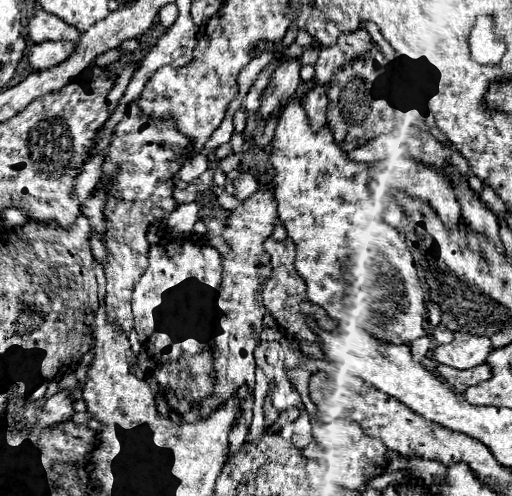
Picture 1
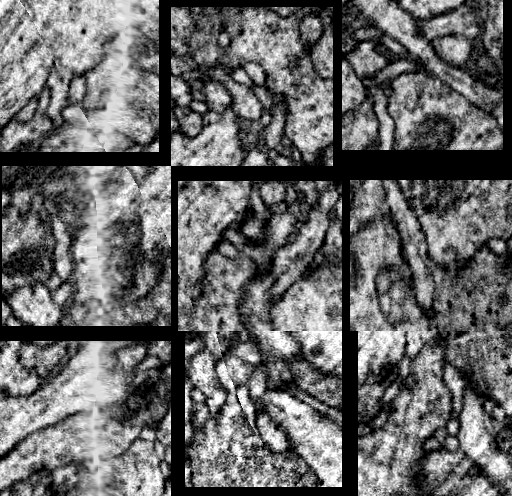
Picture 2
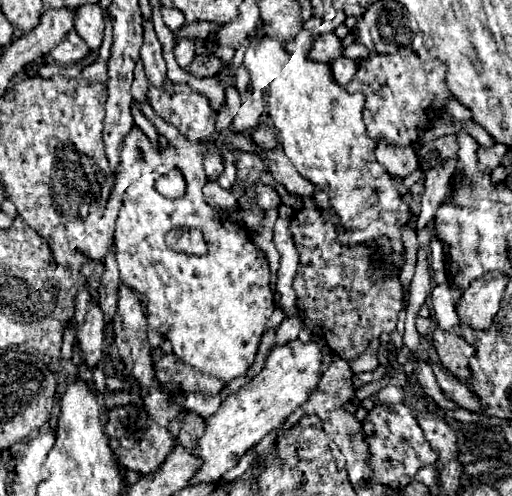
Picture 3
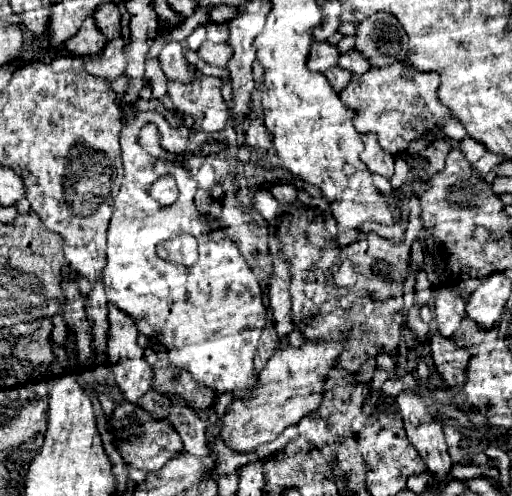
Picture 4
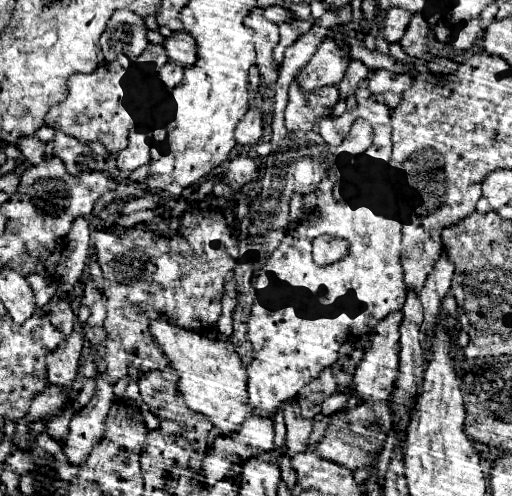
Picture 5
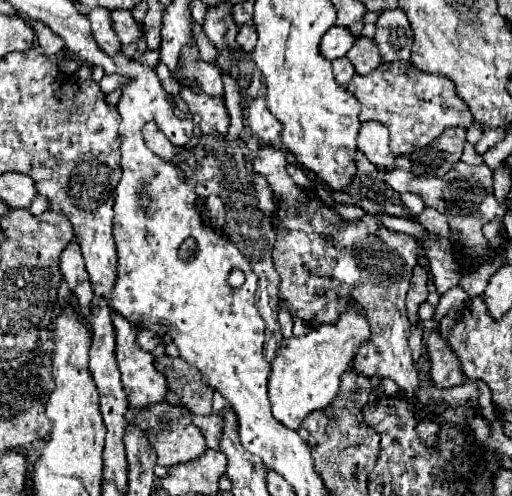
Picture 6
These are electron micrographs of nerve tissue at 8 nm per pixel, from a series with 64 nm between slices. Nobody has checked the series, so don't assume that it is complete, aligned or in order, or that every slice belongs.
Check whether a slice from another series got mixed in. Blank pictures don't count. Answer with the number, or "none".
none

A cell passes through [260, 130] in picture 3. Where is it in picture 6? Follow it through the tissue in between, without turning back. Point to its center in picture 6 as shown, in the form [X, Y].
[266, 128]

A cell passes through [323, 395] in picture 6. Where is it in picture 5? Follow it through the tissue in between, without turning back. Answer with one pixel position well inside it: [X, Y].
[212, 382]

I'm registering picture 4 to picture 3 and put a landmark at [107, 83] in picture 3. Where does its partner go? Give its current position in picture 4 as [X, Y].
[118, 73]

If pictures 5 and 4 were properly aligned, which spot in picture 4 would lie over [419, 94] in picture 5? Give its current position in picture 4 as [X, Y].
[92, 94]

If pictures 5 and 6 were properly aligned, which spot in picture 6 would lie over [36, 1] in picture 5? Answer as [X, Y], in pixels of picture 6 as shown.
[475, 1]

